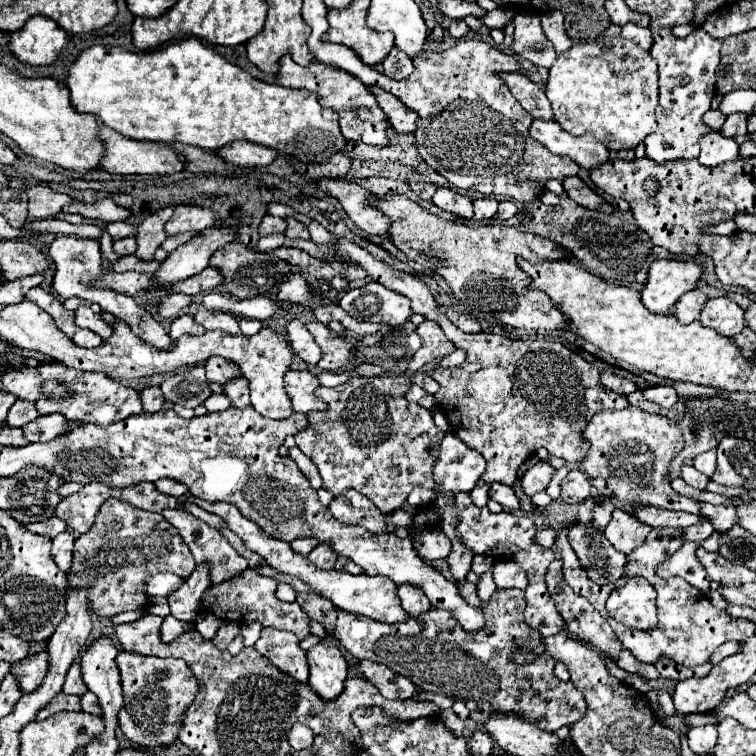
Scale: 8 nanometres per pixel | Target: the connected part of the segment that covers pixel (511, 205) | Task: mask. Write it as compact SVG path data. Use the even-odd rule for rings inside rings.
M502 201L500 207L498 207L498 213L494 215L494 219L496 219L496 221L506 221L506 219L510 219L516 211L518 211L518 209L516 209L516 203L514 203L514 201Z

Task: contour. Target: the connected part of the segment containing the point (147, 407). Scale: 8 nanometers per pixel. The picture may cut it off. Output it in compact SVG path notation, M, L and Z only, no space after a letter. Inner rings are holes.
M148 387L140 393L142 397L142 407L146 413L156 413L156 411L162 411L164 409L164 399L162 399L162 391L160 387Z

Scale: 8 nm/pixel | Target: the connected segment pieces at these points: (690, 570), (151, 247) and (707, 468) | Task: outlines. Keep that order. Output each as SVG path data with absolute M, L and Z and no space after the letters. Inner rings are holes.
M684 543L660 569L658 575L662 577L670 577L670 575L678 575L682 579L686 579L690 585L694 585L700 591L708 591L708 575L704 571L704 567L698 563L696 559L696 543Z
M164 207L162 211L146 217L138 229L136 229L136 243L138 249L134 253L134 257L142 259L142 261L152 261L154 259L154 251L162 245L162 241L166 239L164 235L164 225L166 221L172 217L174 207Z
M706 451L706 453L698 455L698 457L694 459L694 467L696 467L700 473L712 477L712 473L716 471L716 451Z

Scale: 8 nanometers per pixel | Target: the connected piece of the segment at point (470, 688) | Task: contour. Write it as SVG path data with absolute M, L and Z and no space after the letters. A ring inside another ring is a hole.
M230 529L220 531L230 545L248 559L250 569L258 571L258 575L272 577L282 583L290 583L296 591L296 601L300 607L322 627L328 631L332 639L336 639L346 651L350 651L356 659L370 659L388 665L392 671L406 675L416 687L448 695L452 699L460 699L470 705L470 717L476 723L484 723L494 711L514 711L524 713L530 721L534 721L542 731L554 733L564 725L576 723L586 713L586 701L582 693L571 681L563 682L554 675L554 659L545 653L541 642L541 634L530 629L524 621L524 591L522 589L504 589L496 591L488 603L480 603L476 595L474 583L458 585L460 595L474 607L480 607L486 617L486 627L478 633L466 633L448 611L432 609L422 615L422 619L408 619L404 623L378 623L376 619L366 619L362 615L350 615L340 607L334 607L326 597L314 593L314 589L296 579L294 575L286 575L274 571L260 555L254 555L238 535ZM522 643L524 649L536 652L536 659L524 665L510 663L510 655L514 655L513 647Z

